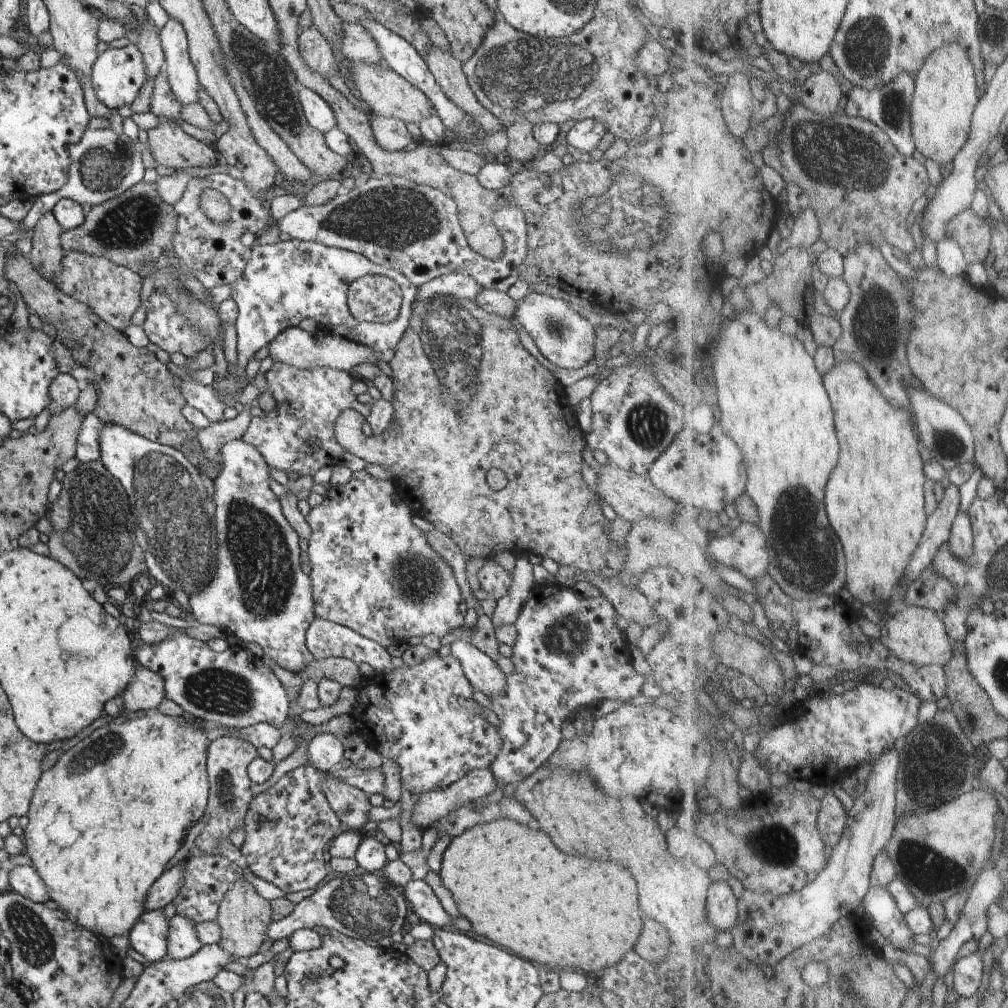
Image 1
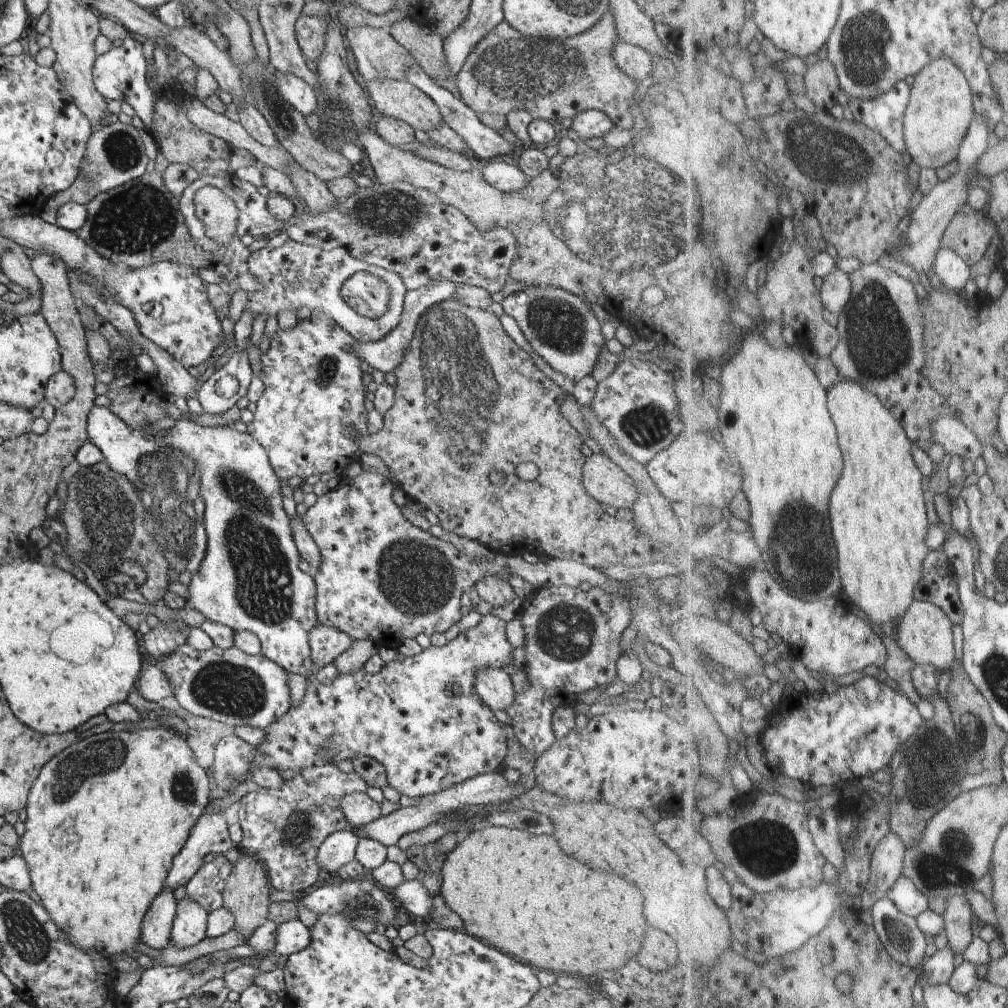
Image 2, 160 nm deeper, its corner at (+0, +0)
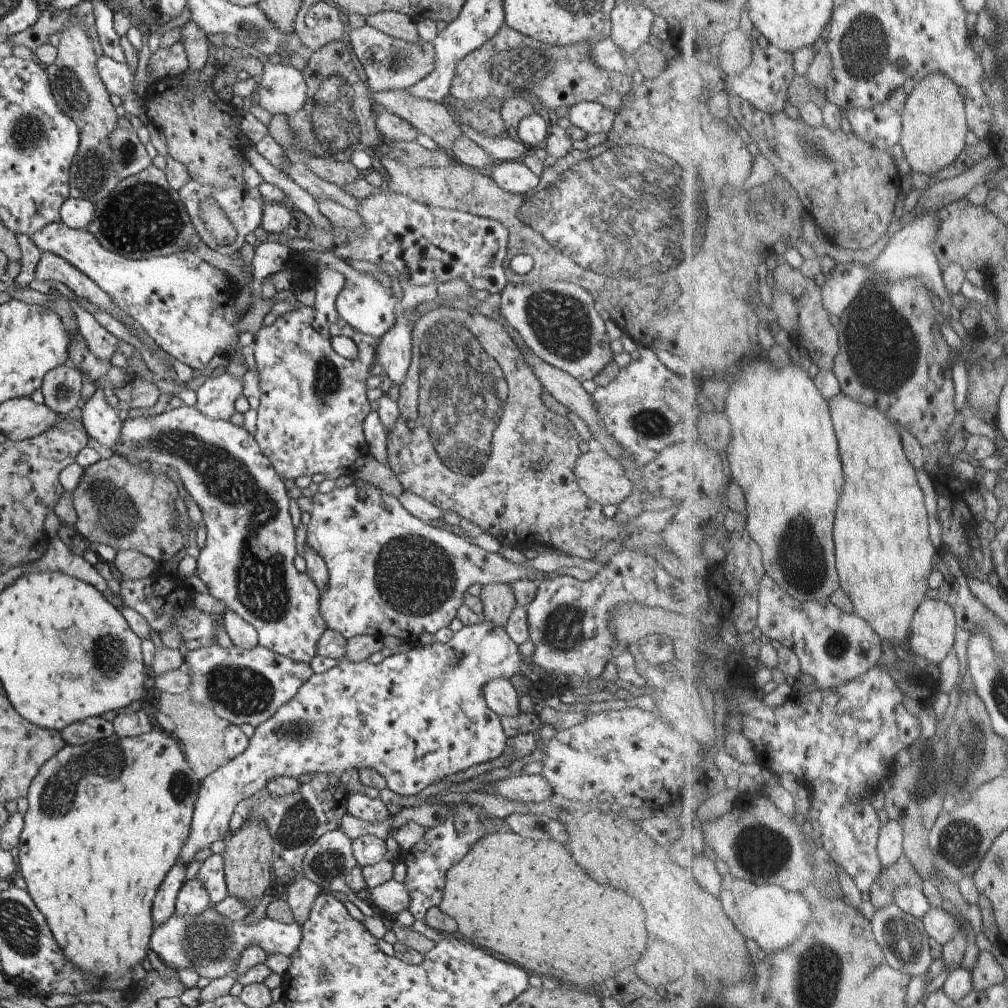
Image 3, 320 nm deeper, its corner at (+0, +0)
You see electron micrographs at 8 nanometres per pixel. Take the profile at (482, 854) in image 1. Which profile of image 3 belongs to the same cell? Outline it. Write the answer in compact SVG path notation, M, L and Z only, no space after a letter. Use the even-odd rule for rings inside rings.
M497 829L496 831L490 832L484 838L477 840L468 851L468 854L448 871L443 899L440 901L438 907L444 914L451 916L457 922L457 934L472 945L482 947L489 952L493 952L496 956L517 963L529 973L554 979L568 980L568 982L577 984L578 987L586 986L586 984L590 986L594 984L606 984L624 967L634 965L640 956L646 952L646 942L648 942L646 924L644 924L644 918L646 916L644 916L642 906L634 898L626 896L624 892L616 892L616 890L612 890L608 886L602 886L602 884L594 882L576 864L576 860L572 858L567 844L564 846L563 843L555 840L537 841L536 839L526 838L512 833L506 829Z

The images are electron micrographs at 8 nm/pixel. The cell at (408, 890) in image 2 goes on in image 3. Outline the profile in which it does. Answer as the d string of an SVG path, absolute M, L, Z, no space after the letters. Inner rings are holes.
M395 879L383 882L378 886L368 889L367 892L374 906L389 914L399 914L410 906L411 896L403 882Z

